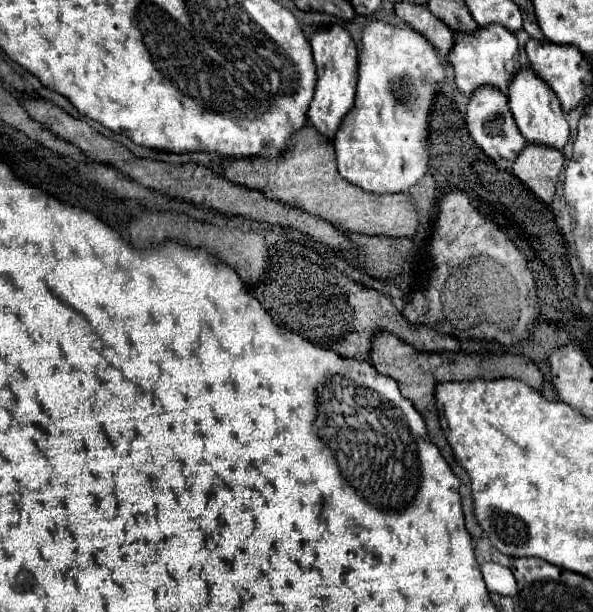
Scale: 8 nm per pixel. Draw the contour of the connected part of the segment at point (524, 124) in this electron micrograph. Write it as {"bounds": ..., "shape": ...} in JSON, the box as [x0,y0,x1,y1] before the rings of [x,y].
{"bounds":[508,68,568,150],"shape":[[[522,68],[522,72],[518,72],[518,76],[514,76],[514,84],[510,84],[510,96],[508,96],[508,106],[514,114],[514,120],[522,132],[522,136],[532,142],[532,144],[546,144],[546,146],[554,146],[558,150],[564,148],[564,144],[568,142],[568,122],[566,122],[566,114],[562,112],[562,106],[558,104],[558,98],[554,96],[554,92],[550,92],[550,86],[530,68]]]}

